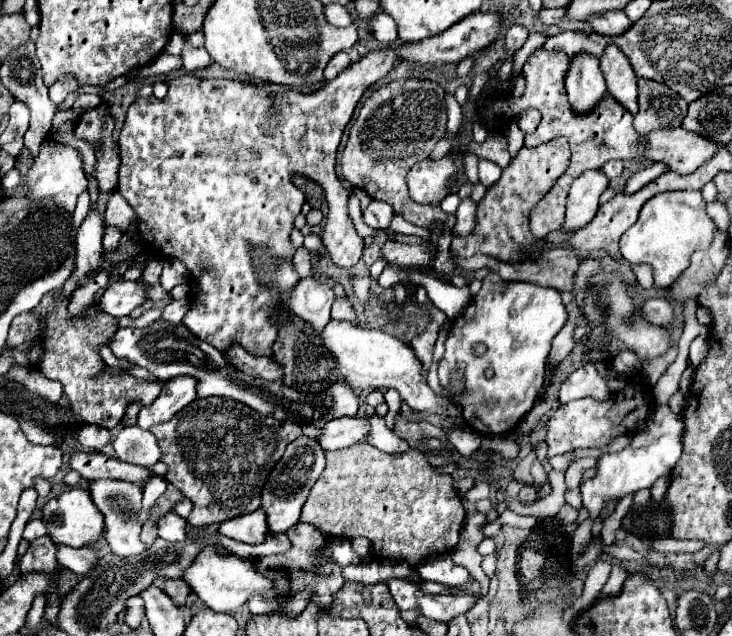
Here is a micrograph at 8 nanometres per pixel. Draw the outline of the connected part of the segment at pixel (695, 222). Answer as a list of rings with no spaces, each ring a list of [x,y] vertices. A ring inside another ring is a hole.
[[[668,191],[652,197],[640,211],[638,221],[622,233],[620,253],[632,265],[648,263],[654,269],[654,283],[668,287],[688,267],[694,251],[708,249],[716,235],[716,223],[706,213],[700,191]]]

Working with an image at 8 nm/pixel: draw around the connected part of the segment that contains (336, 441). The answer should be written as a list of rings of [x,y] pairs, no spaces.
[[[336,417],[330,419],[322,425],[320,435],[314,437],[316,443],[324,449],[342,449],[342,447],[350,447],[358,441],[366,441],[366,433],[368,427],[360,421],[360,417]]]

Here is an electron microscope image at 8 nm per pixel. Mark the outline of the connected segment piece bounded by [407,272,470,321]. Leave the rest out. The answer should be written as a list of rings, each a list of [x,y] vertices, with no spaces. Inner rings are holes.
[[[410,272],[407,283],[411,285],[424,285],[428,295],[430,295],[430,299],[434,299],[434,305],[442,313],[446,313],[446,317],[450,321],[456,319],[466,309],[466,305],[470,303],[468,287],[458,289],[452,283],[440,283],[440,281],[430,279],[430,277],[426,277],[426,275],[419,272]]]

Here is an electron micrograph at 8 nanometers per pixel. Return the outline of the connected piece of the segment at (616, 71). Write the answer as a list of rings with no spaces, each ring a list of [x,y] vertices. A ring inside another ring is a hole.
[[[612,43],[606,47],[602,59],[600,59],[600,69],[604,73],[606,85],[608,85],[608,93],[620,103],[624,105],[624,109],[628,109],[632,115],[636,115],[638,111],[638,77],[632,71],[630,61],[626,59],[626,55]]]

